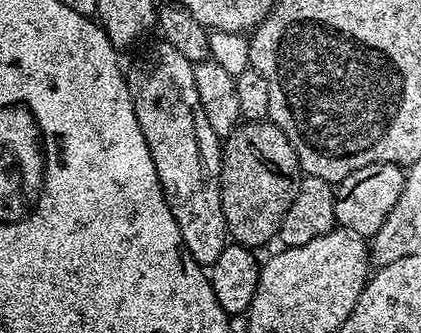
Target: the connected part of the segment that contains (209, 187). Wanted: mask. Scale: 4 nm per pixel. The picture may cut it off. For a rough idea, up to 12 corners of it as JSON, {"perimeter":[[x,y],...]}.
{"perimeter":[[157,40],[130,66],[135,116],[183,245],[227,245],[222,143],[187,56]]}

